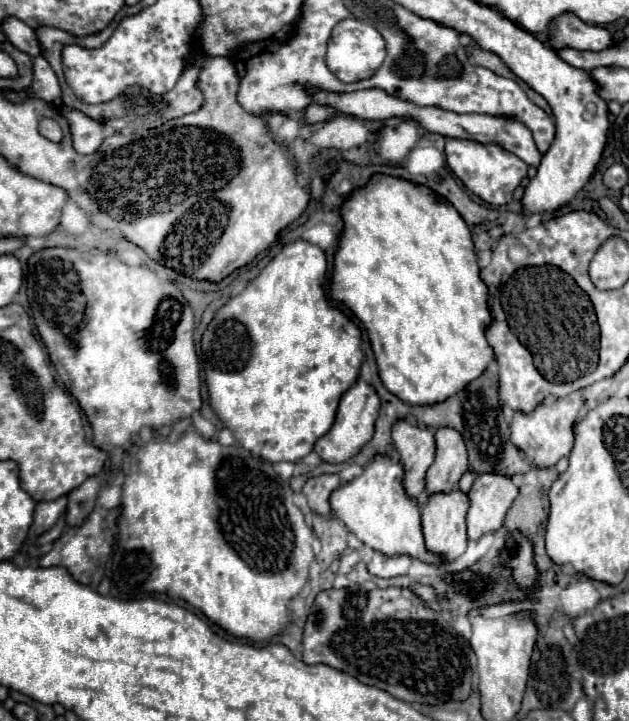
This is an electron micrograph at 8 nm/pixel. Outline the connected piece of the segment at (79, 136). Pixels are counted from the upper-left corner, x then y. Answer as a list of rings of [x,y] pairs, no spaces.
[[[61,108],[61,114],[67,118],[71,128],[73,146],[79,154],[93,154],[105,138],[105,124],[87,118],[83,112],[73,108]]]

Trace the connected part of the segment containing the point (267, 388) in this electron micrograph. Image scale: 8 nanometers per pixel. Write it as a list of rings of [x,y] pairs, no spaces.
[[[297,240],[293,244],[287,244],[263,270],[261,274],[233,300],[229,300],[211,320],[211,324],[207,326],[205,334],[203,334],[203,366],[205,366],[205,382],[209,388],[209,402],[213,412],[221,418],[221,422],[233,432],[233,436],[239,440],[239,444],[251,452],[253,456],[259,456],[263,460],[269,462],[297,462],[303,456],[307,456],[313,450],[313,444],[317,442],[317,438],[321,438],[323,434],[329,432],[329,428],[335,422],[335,414],[337,414],[337,406],[341,396],[351,388],[351,384],[357,382],[359,378],[359,368],[363,362],[363,352],[359,348],[361,344],[361,330],[337,308],[333,308],[323,292],[323,282],[325,282],[325,272],[327,272],[327,260],[325,254],[319,246],[313,246],[305,240]]]

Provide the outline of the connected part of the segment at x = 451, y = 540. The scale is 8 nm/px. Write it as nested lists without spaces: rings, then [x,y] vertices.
[[[459,488],[451,492],[437,492],[427,498],[427,502],[421,508],[421,522],[423,522],[423,536],[427,550],[441,554],[443,560],[453,562],[459,558],[467,548],[467,526],[465,526],[465,514],[469,508],[469,498]]]

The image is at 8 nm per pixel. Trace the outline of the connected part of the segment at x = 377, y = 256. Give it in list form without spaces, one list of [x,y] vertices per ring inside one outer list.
[[[373,174],[371,180],[363,188],[353,190],[343,200],[341,218],[343,218],[343,232],[341,232],[339,246],[337,246],[335,260],[333,260],[333,276],[331,276],[329,292],[335,302],[345,304],[367,328],[367,334],[369,334],[369,340],[371,340],[371,346],[375,352],[379,376],[381,376],[385,388],[413,406],[441,402],[443,398],[449,398],[451,394],[457,394],[459,390],[463,390],[463,386],[467,386],[467,382],[475,380],[487,368],[487,364],[493,360],[493,348],[489,346],[489,342],[485,338],[485,330],[491,324],[491,314],[487,308],[487,286],[479,278],[479,266],[477,266],[477,256],[473,252],[471,232],[469,232],[469,226],[463,220],[463,216],[449,202],[441,200],[435,192],[431,192],[423,184],[415,184],[411,180],[397,178],[397,176]]]

